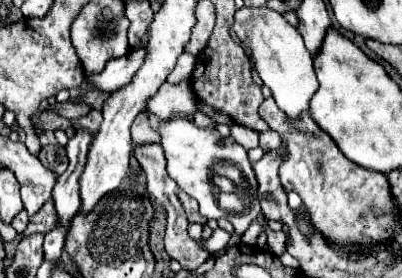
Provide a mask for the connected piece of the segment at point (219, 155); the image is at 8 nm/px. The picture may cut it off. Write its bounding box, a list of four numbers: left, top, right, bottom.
[157,118,255,220]

